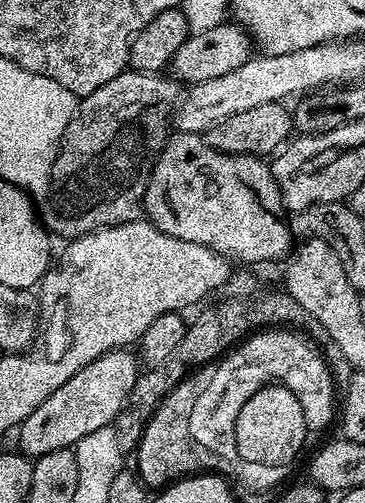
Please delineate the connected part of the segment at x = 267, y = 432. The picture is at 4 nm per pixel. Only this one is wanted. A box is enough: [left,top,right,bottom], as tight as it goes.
[233,383,306,471]

